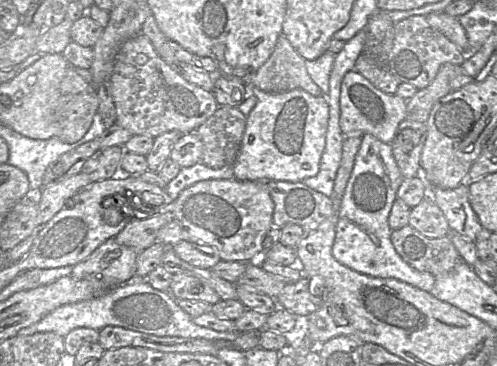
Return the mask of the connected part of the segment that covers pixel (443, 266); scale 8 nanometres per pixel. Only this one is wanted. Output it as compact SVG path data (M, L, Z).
M406 225L392 230L391 241L409 266L434 277L450 272L463 261L450 236L429 238Z

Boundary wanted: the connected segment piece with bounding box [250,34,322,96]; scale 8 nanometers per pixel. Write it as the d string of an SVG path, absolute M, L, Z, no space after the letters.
M281 34L267 61L250 75L250 82L266 92L302 89L313 96L322 95L306 70L305 61Z

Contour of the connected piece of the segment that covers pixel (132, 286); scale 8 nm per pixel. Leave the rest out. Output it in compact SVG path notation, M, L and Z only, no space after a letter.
M135 280L98 297L60 306L37 323L21 329L17 336L53 332L65 337L77 328L101 330L106 326L120 326L156 336L203 338L211 341L232 341L240 334L238 331L216 331L195 324L193 318L178 305L170 292L155 289L146 280Z

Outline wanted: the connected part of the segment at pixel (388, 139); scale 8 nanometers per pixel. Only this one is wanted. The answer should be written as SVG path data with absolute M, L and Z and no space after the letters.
M355 69L343 77L340 93L340 128L344 136L371 134L378 140L391 144L399 124L406 119L407 101L397 94L386 94L376 88Z

